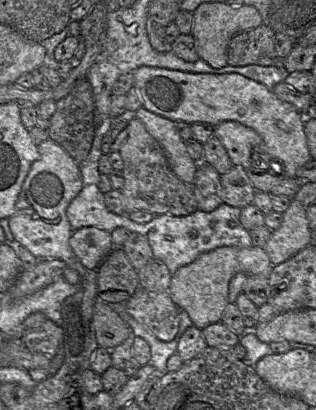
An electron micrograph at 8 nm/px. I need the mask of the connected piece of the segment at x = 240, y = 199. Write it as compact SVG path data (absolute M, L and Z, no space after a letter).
M233 167L220 175L222 201L230 206L243 208L253 203L256 189L252 185L247 171Z

